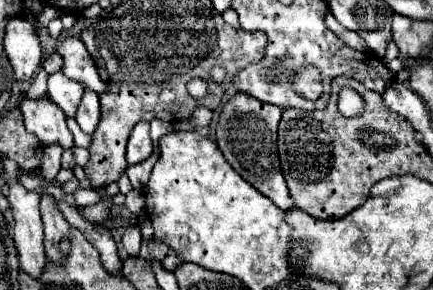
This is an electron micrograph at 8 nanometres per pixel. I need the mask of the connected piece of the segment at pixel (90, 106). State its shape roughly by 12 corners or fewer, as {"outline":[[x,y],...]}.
{"outline":[[86,89],[76,111],[84,133],[92,135],[100,121],[100,99]]}

